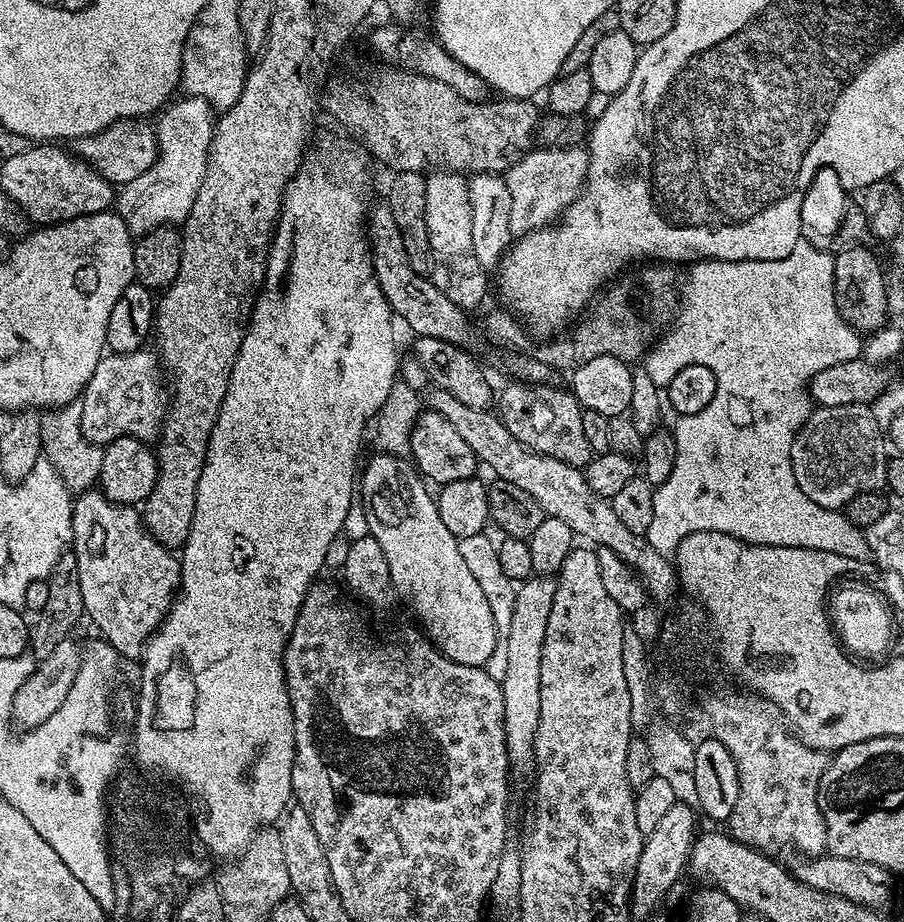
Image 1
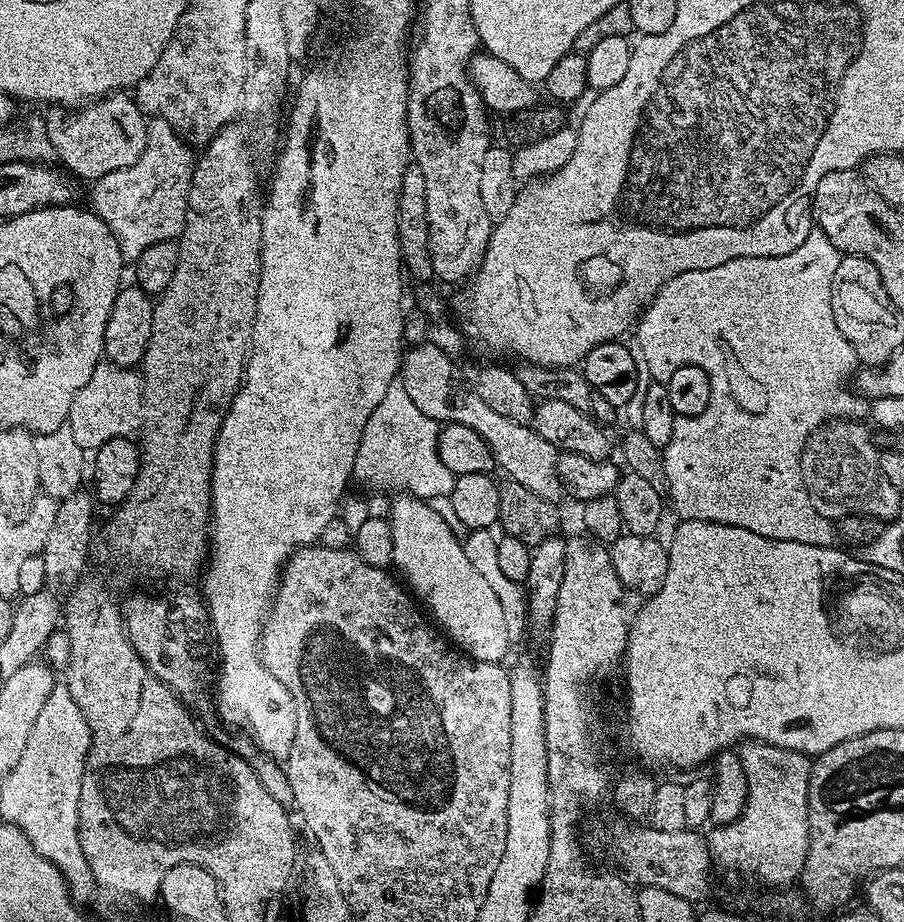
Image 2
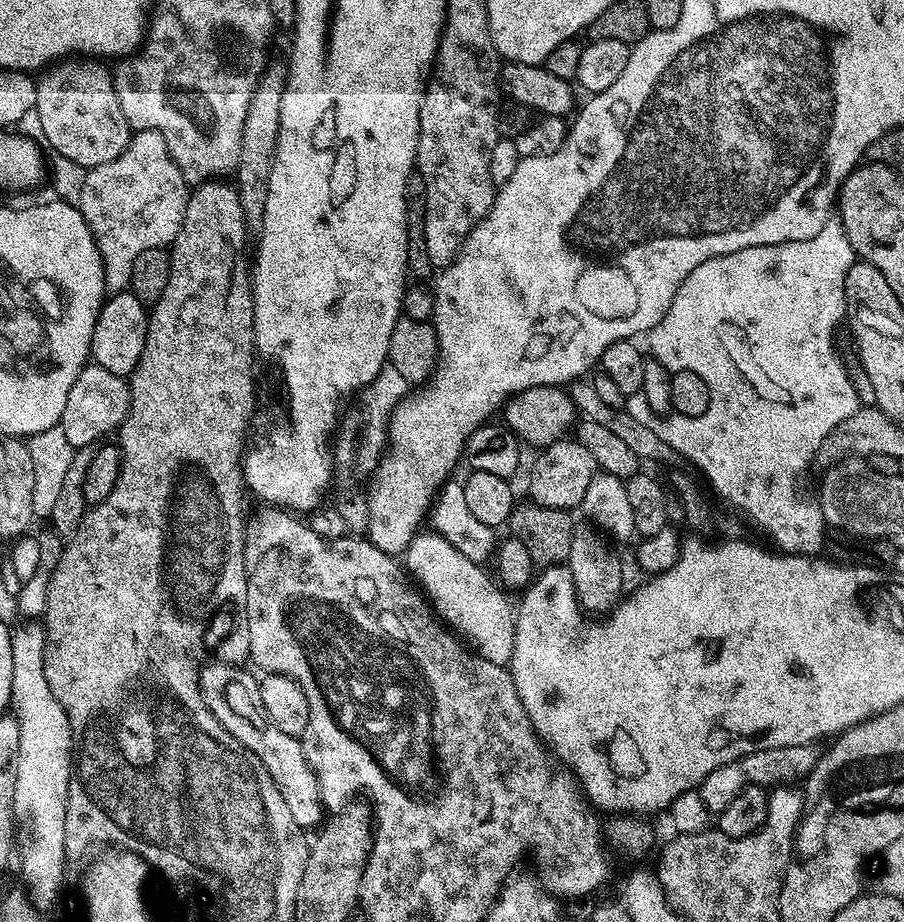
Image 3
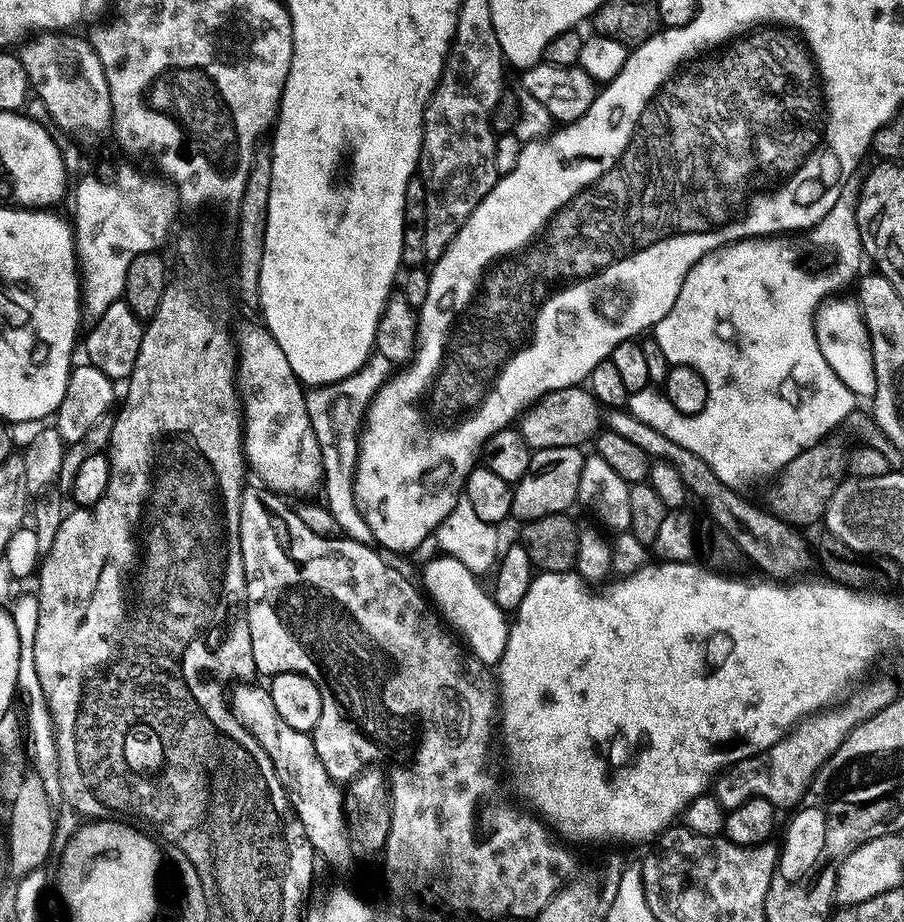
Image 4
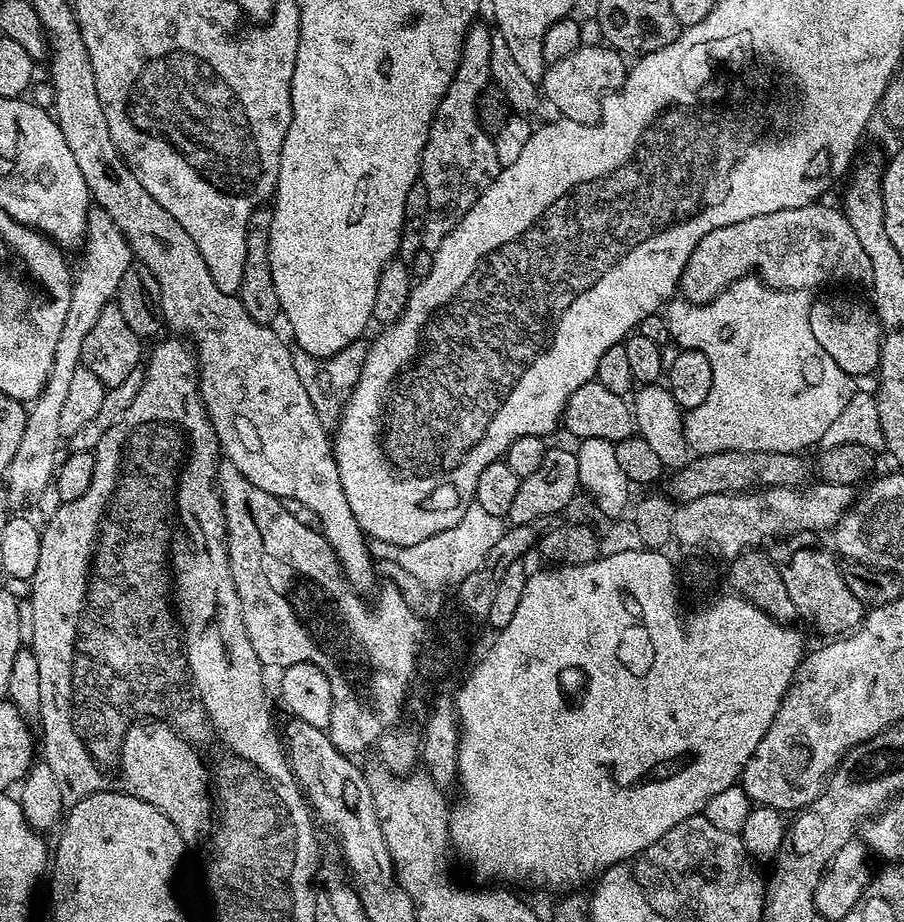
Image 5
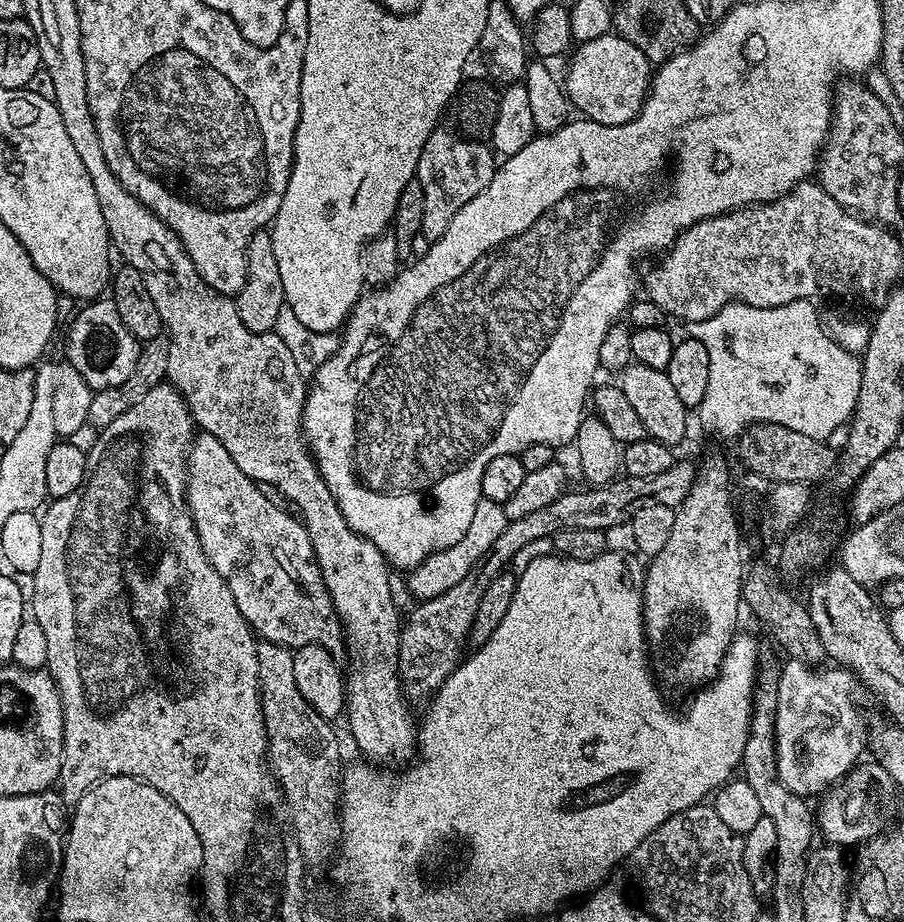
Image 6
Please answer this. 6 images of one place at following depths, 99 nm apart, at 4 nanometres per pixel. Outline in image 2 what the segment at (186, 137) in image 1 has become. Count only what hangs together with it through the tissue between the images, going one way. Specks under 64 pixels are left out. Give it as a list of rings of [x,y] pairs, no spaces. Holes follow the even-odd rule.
[[[149,119],[146,150],[142,152],[142,158],[138,158],[134,166],[114,170],[114,174],[106,174],[91,185],[91,211],[110,226],[125,261],[134,262],[146,246],[154,246],[154,242],[163,240],[175,241],[184,233],[188,191],[192,172],[196,169],[191,147],[193,145],[170,122]]]

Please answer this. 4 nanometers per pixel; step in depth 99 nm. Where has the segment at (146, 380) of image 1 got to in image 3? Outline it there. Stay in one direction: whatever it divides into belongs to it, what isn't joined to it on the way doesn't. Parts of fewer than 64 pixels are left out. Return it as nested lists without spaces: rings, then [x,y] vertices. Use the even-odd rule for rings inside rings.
[[[89,362],[78,374],[74,386],[70,386],[70,394],[66,394],[66,410],[62,410],[59,426],[72,448],[91,448],[119,429],[128,417],[131,401],[132,390],[125,377],[110,374],[110,370],[102,370],[102,366]]]

